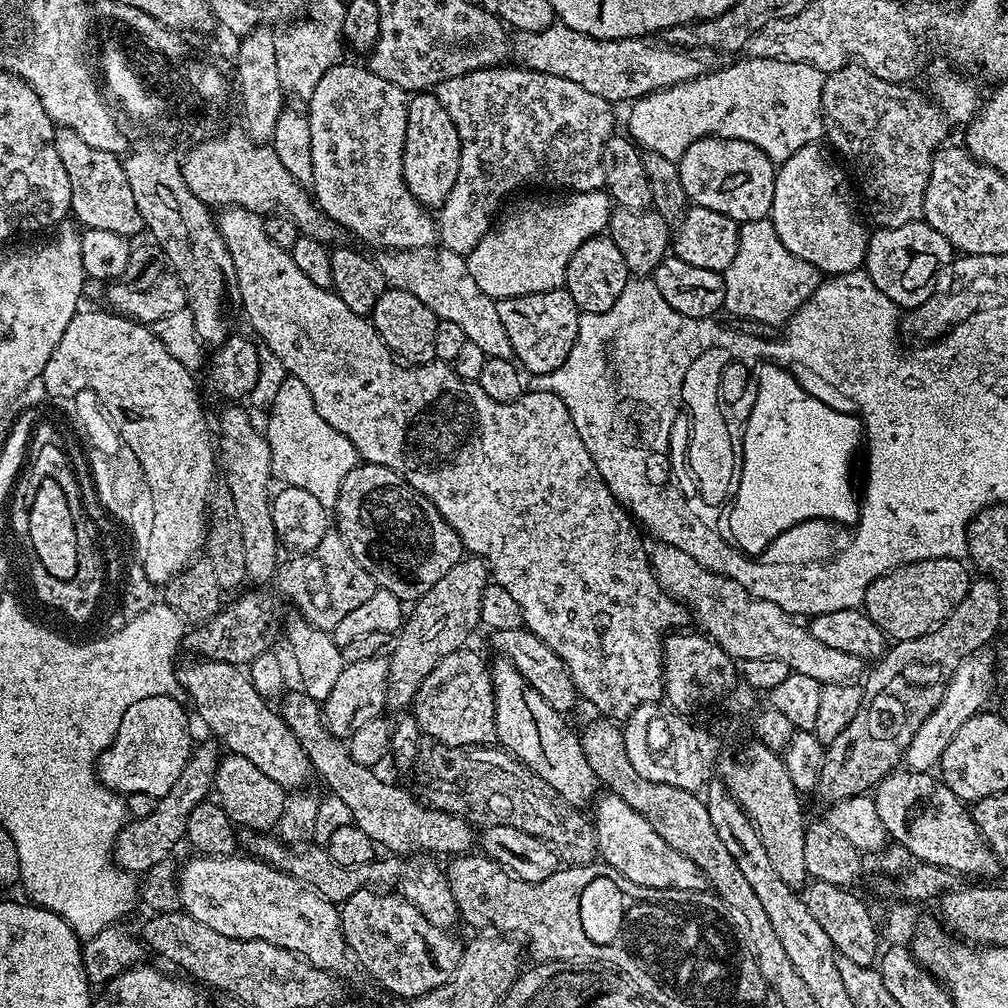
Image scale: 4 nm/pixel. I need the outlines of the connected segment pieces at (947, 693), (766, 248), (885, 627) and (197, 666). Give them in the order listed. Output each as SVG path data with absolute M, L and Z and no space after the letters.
M981 650L965 658L949 678L942 694L942 702L938 702L930 718L926 718L922 726L918 726L910 746L904 752L903 763L913 772L932 772L940 763L942 750L950 746L950 738L958 734L962 722L966 722L966 718L970 718L987 705L984 703L992 692L992 683L994 686L997 680L997 657L991 651Z
M771 219L750 220L739 225L740 238L738 250L734 254L734 262L723 272L726 298L723 311L732 316L741 316L744 320L757 320L760 324L787 325L788 320L805 304L819 286L822 273L810 262L795 256L782 244Z
M950 558L903 564L870 582L862 611L893 641L921 637L944 621L968 593L972 574L963 564L961 559Z
M196 658L192 662L179 669L180 686L186 696L188 692L191 707L194 712L196 707L201 722L217 736L215 739L224 740L223 747L229 753L248 758L285 790L303 789L307 785L304 783L314 776L306 750L302 750L298 738L294 738L279 711L273 705L271 708L264 695L256 691L249 673L243 667L222 661Z

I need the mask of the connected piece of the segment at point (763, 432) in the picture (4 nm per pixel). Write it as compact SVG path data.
M764 362L759 365L757 386L757 400L753 402L753 408L747 411L747 419L742 425L744 431L744 452L742 448L742 463L738 468L738 479L734 484L734 498L736 501L732 504L732 513L728 516L727 535L733 544L745 552L747 556L757 557L778 539L786 530L798 526L807 520L826 520L840 524L855 525L860 518L861 501L858 499L858 488L852 485L852 459L856 456L856 451L862 448L862 420L859 415L851 416L848 412L839 412L836 408L831 408L824 400L819 400L816 396L811 396L794 377L791 376L787 367L781 366L775 362Z

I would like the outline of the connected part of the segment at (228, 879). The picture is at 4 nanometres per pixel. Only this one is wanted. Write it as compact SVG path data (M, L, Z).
M197 855L179 869L180 908L226 938L261 940L282 946L333 974L350 960L340 925L340 908L294 877L251 855Z

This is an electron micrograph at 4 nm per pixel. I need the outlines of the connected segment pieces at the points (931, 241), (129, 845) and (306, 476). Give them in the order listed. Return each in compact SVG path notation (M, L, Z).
M915 220L900 227L875 229L868 239L864 270L880 290L902 310L922 306L937 291L936 279L954 260L952 243L934 226Z
M197 743L193 747L192 757L186 762L178 782L170 786L165 796L157 799L153 812L146 814L146 818L129 819L125 823L113 844L113 859L125 872L146 873L154 864L167 859L176 844L185 839L186 822L190 818L190 810L194 810L194 806L209 799L213 791L215 772L218 770L222 752L215 743L212 744Z
M288 374L278 389L271 407L267 409L266 437L272 455L272 476L281 485L301 488L314 494L318 502L329 510L335 509L338 490L342 490L342 478L350 474L358 463L358 457L350 438L338 434L314 406L310 390L302 386L297 376Z

